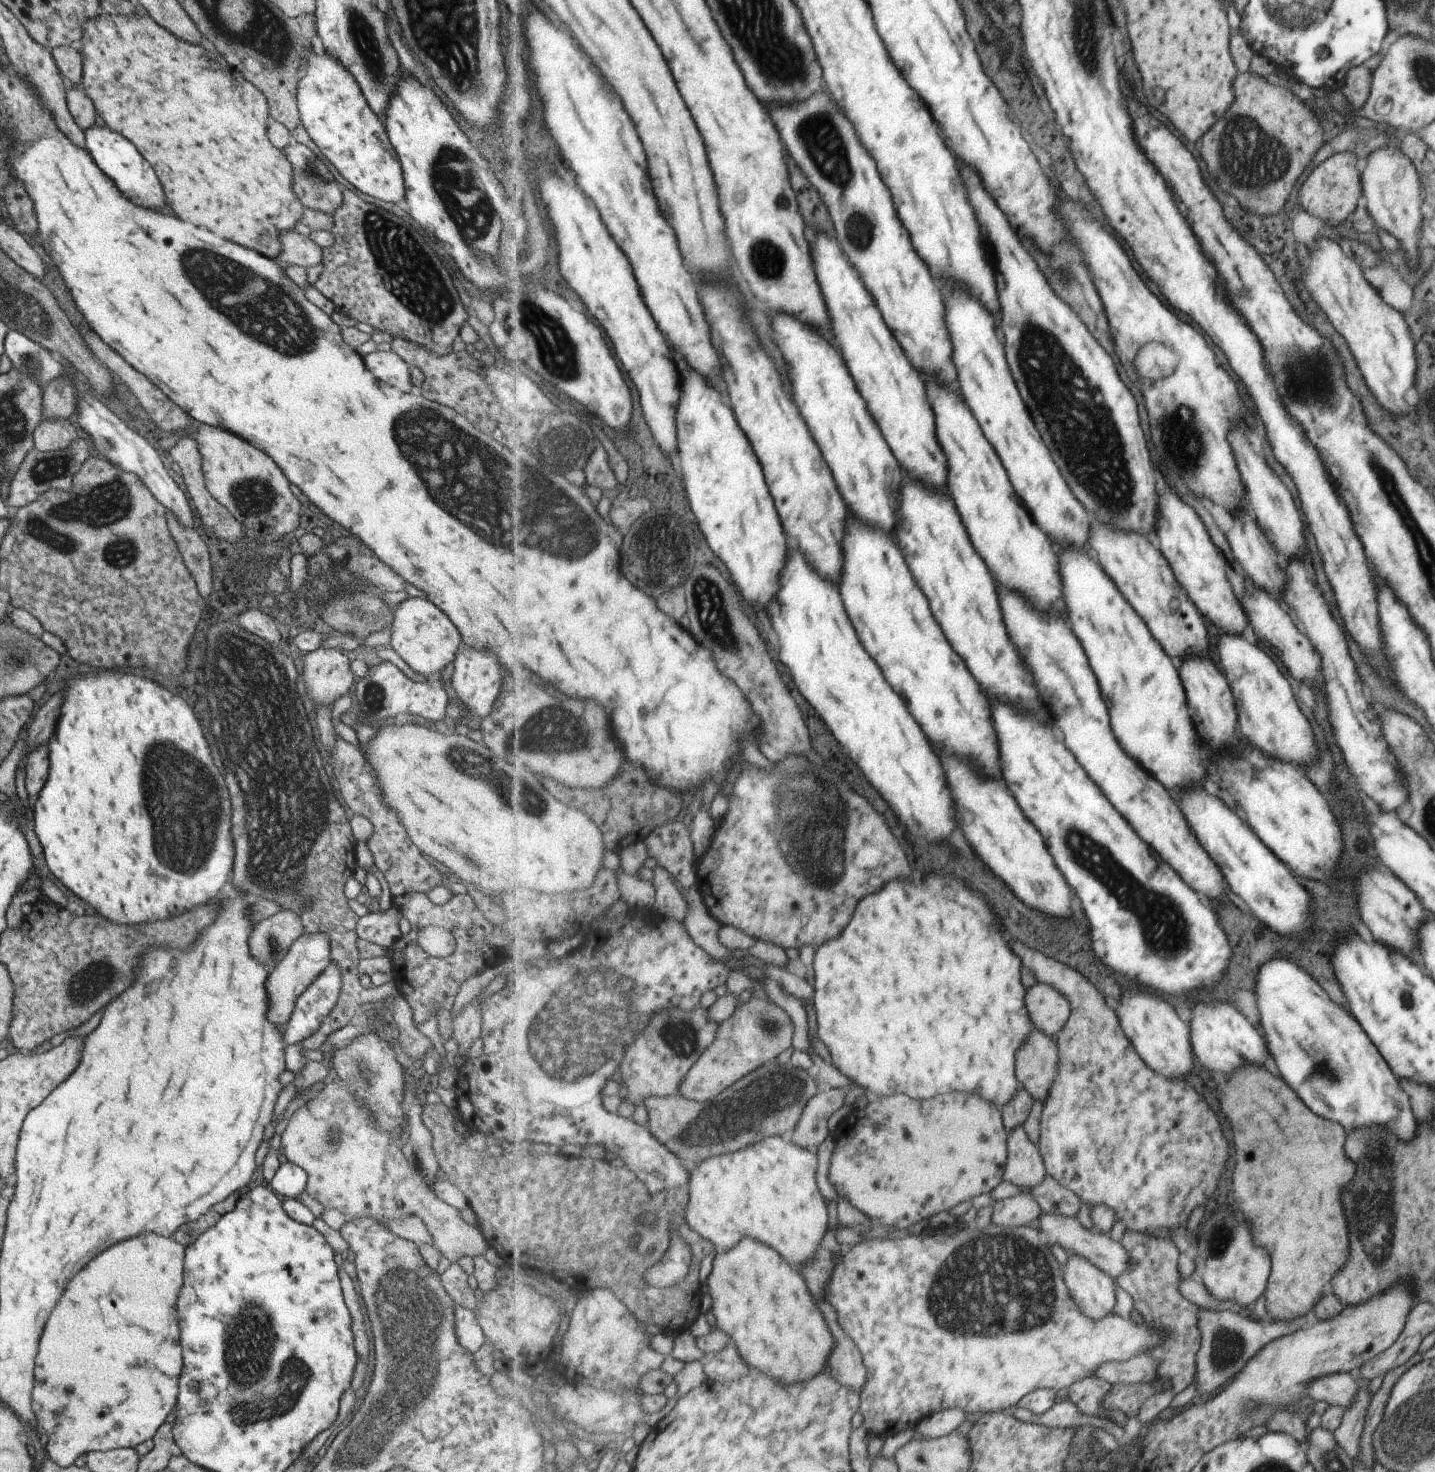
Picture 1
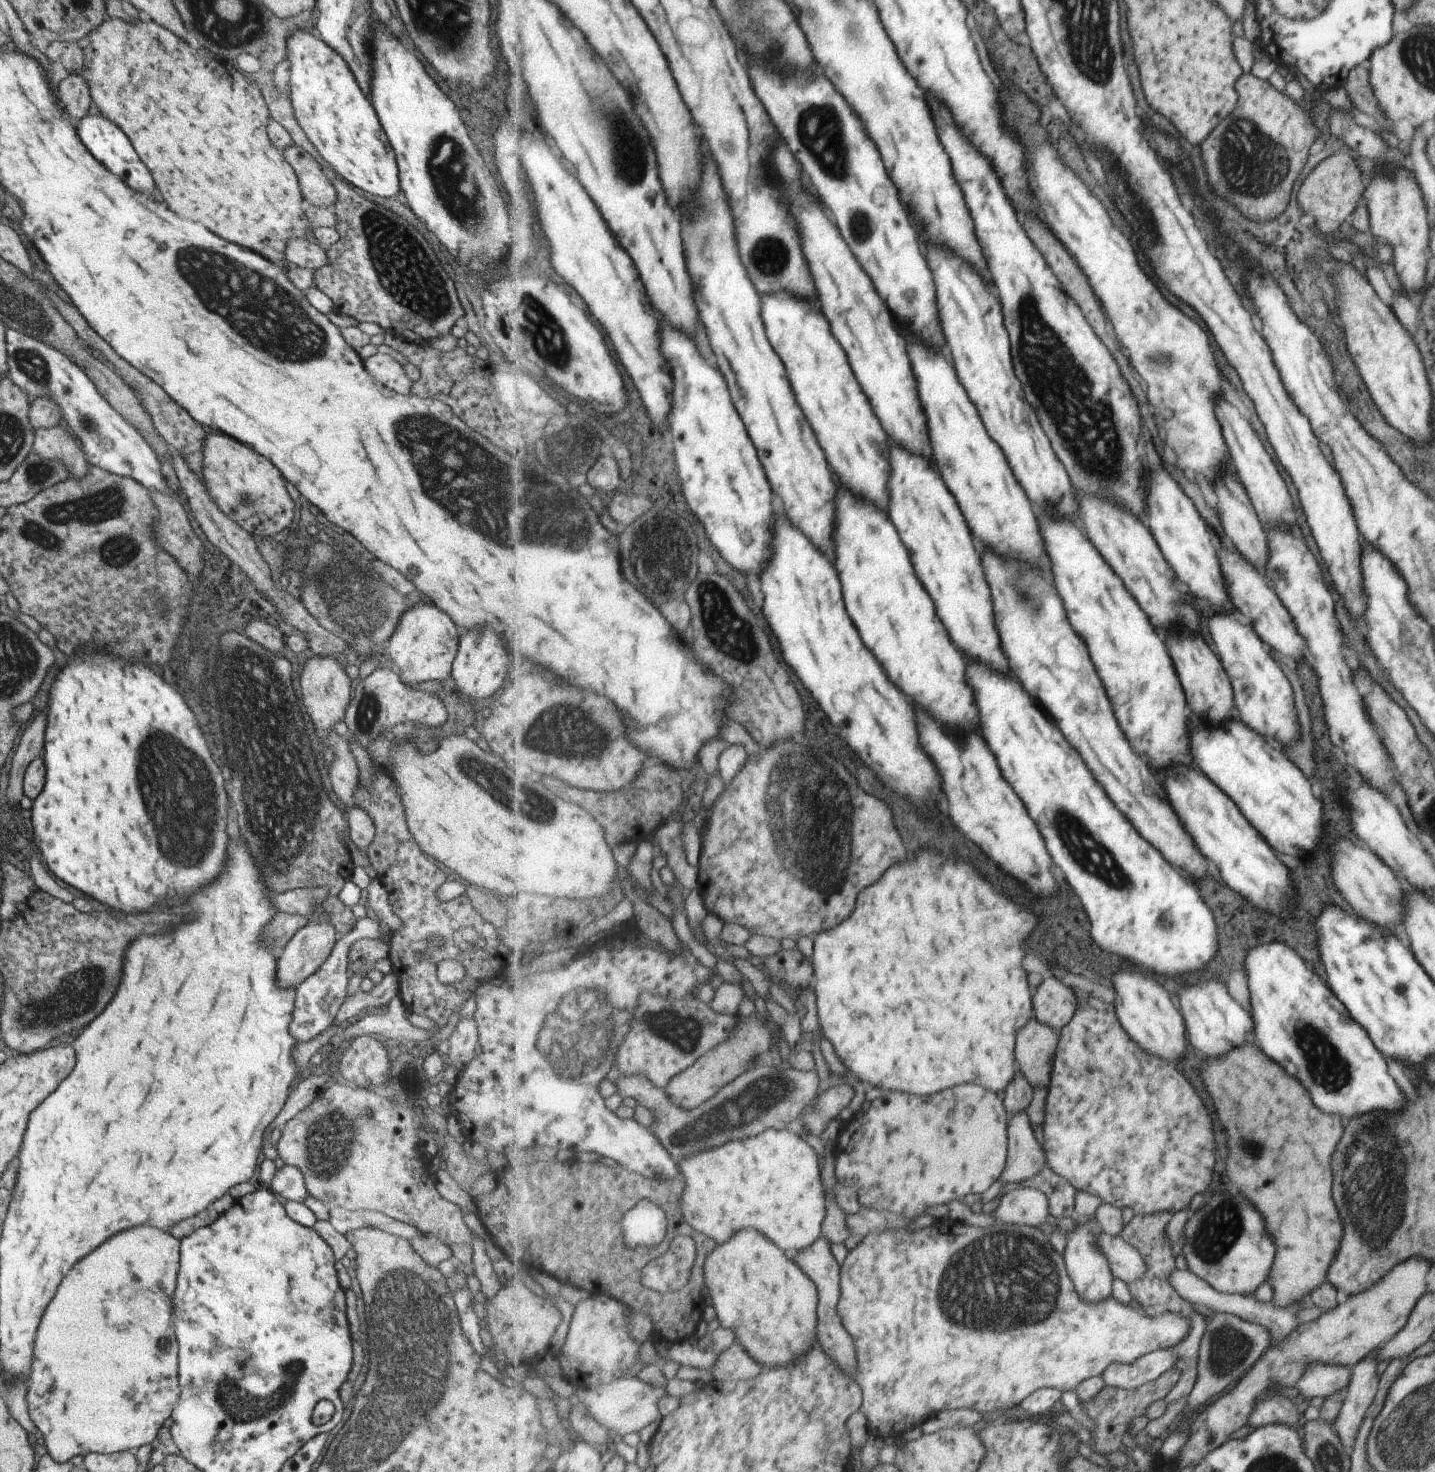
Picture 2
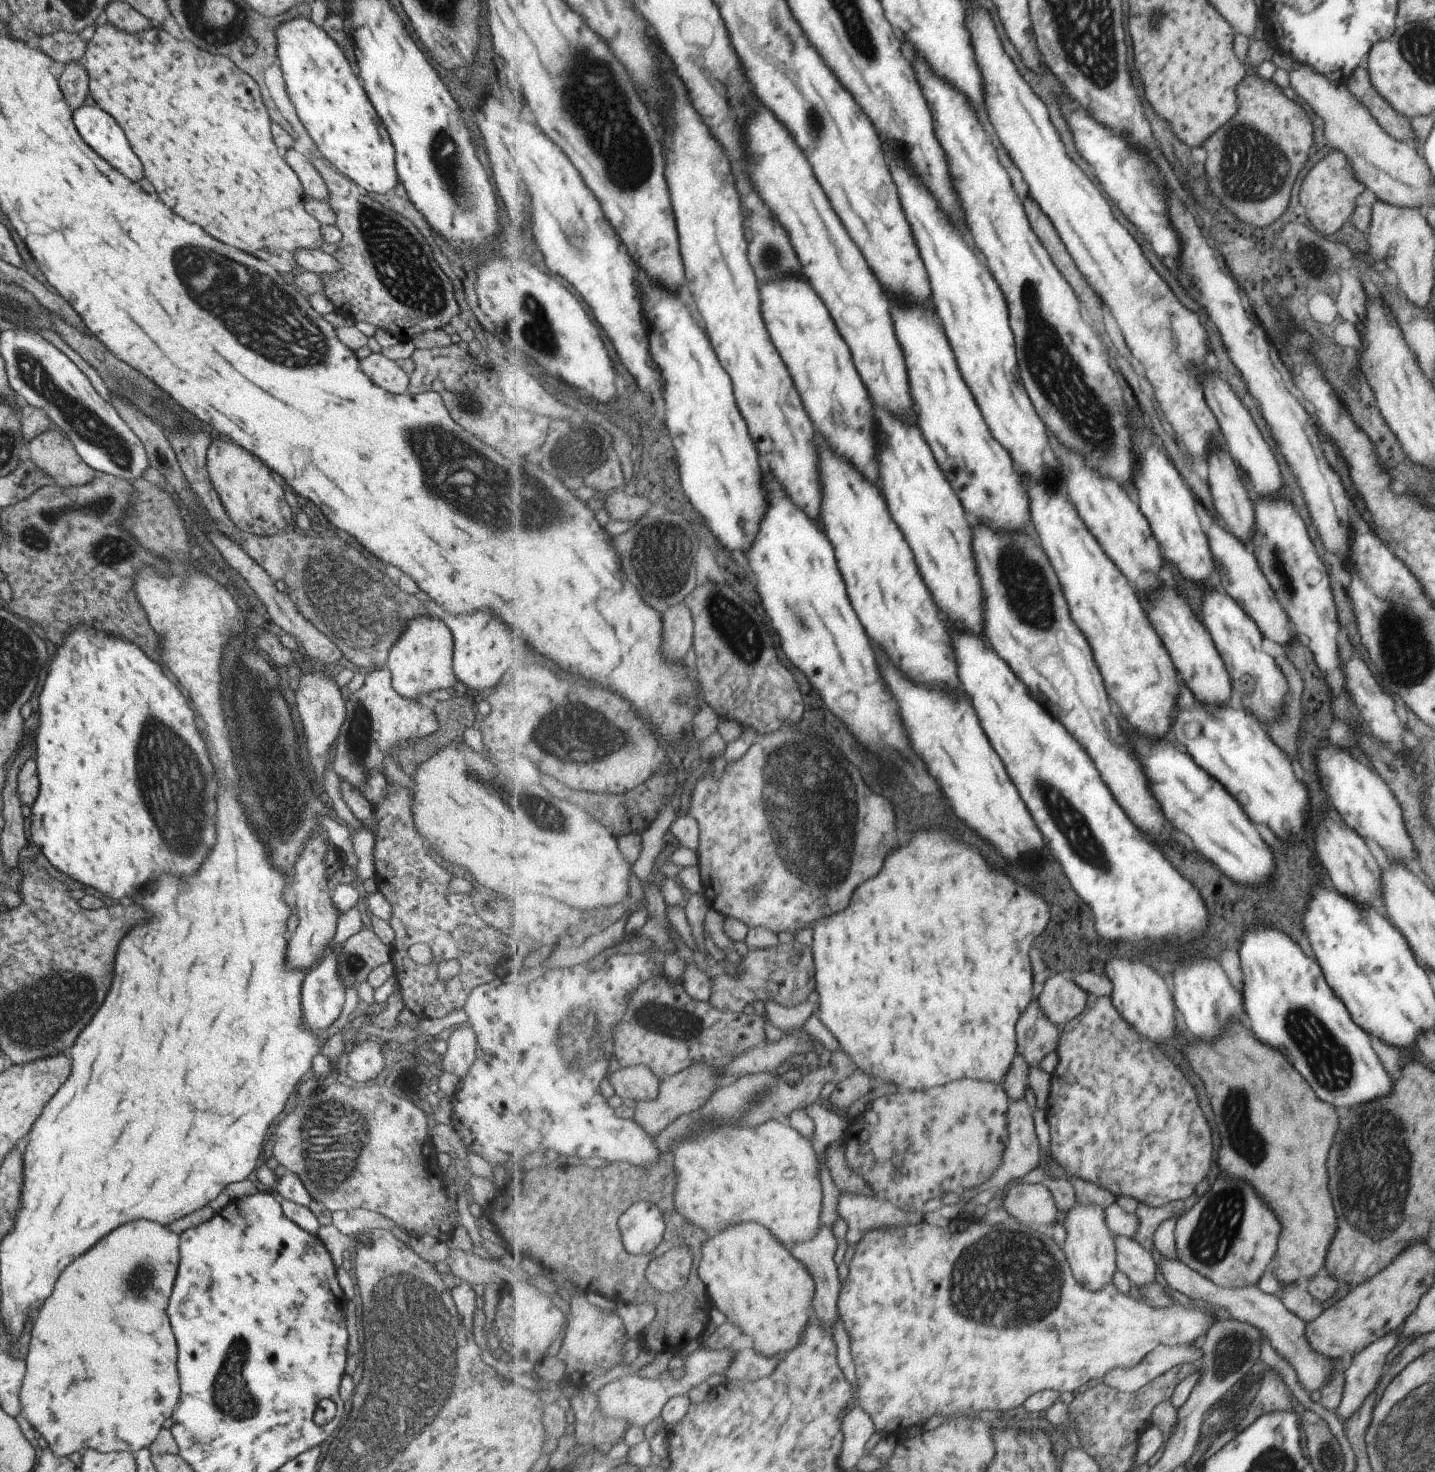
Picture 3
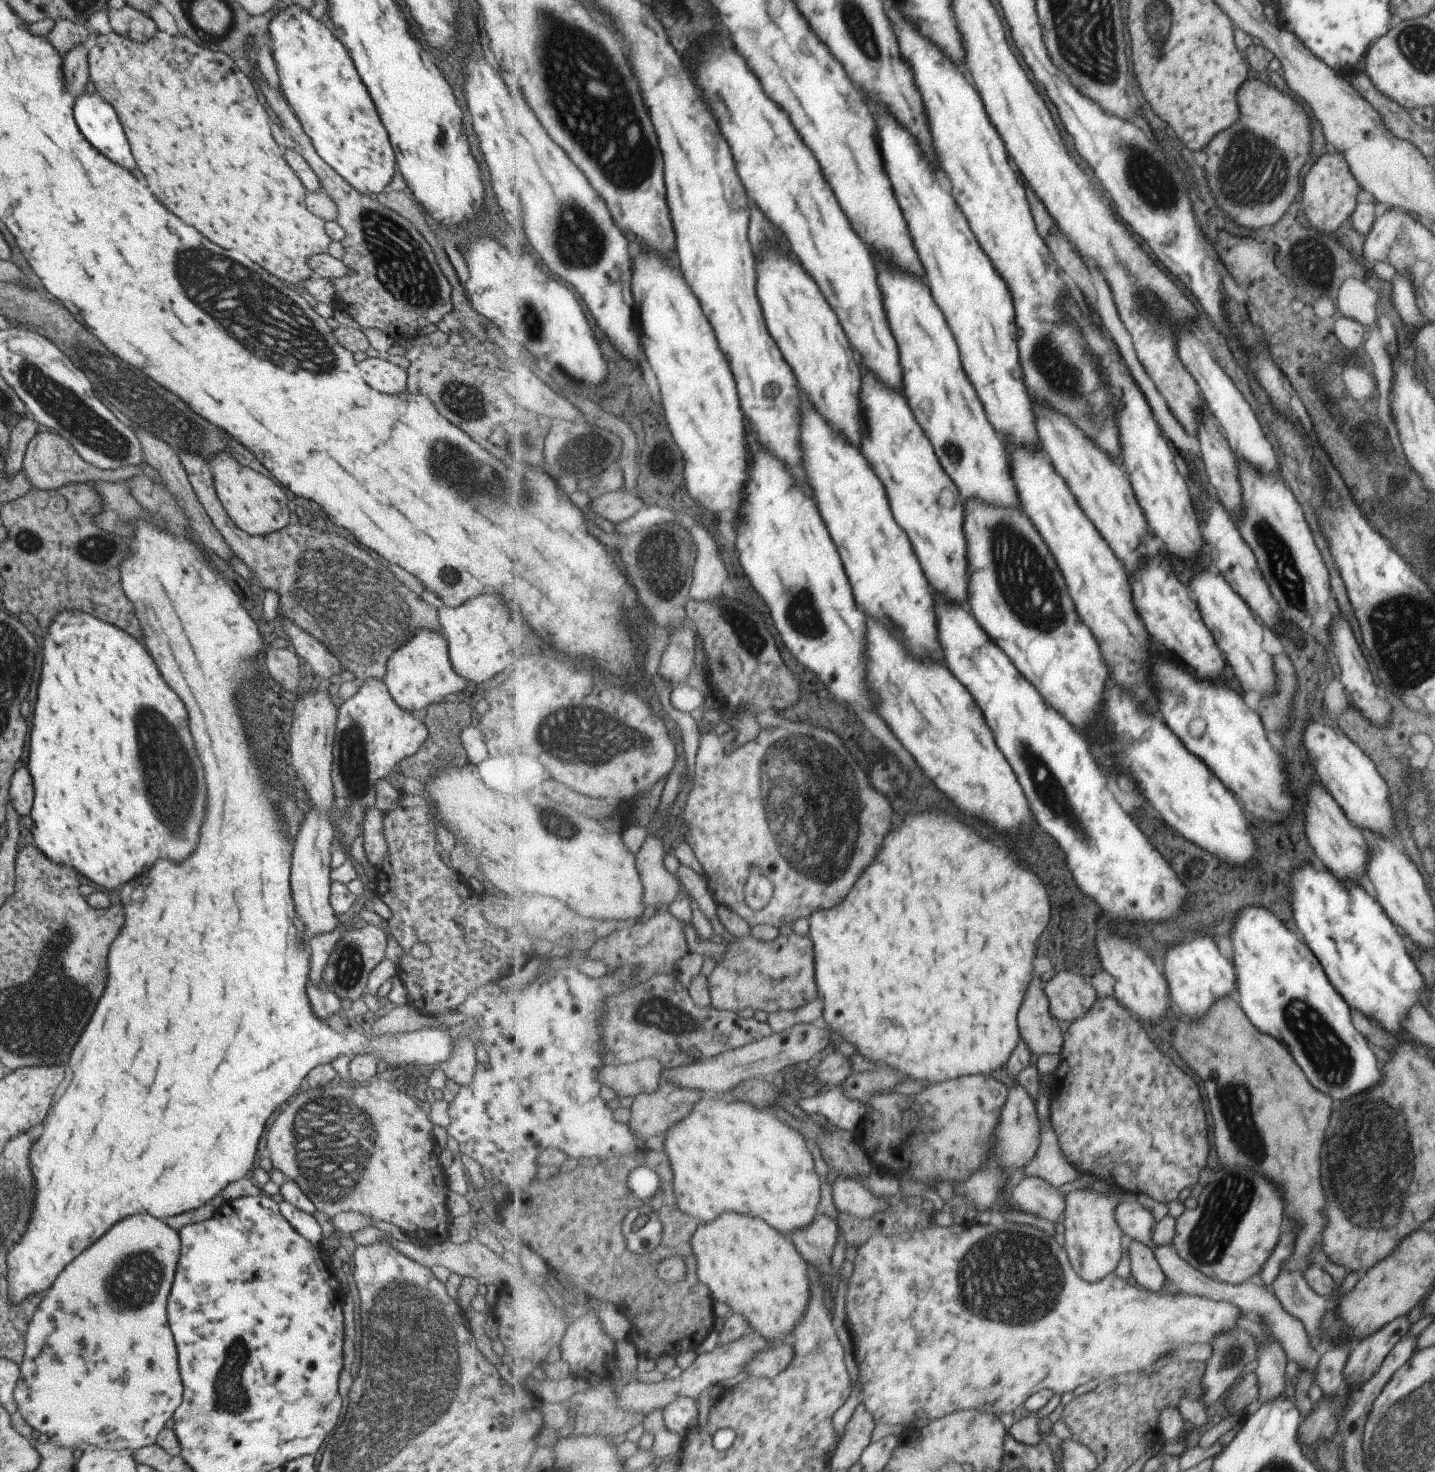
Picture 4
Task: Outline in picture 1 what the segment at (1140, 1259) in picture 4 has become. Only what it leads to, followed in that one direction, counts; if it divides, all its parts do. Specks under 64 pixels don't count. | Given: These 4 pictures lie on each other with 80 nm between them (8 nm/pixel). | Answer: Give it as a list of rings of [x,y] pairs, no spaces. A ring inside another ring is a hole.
[[[1041,1213],[1039,1220],[1036,1222],[1041,1233],[1048,1238],[1049,1246],[1058,1244],[1068,1255],[1071,1253],[1086,1259],[1089,1259],[1097,1266],[1101,1267],[1107,1274],[1110,1274],[1115,1280],[1130,1267],[1130,1254],[1122,1245],[1121,1241],[1111,1240],[1109,1234],[1099,1234],[1099,1230],[1087,1230],[1081,1226],[1079,1219],[1068,1217],[1060,1213]]]

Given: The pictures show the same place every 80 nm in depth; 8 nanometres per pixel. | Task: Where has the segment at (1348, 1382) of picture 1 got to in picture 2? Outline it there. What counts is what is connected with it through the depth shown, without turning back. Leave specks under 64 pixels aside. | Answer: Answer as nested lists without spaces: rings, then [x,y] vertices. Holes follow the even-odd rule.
[[[1313,1363],[1305,1369],[1301,1378],[1297,1380],[1295,1387],[1298,1392],[1303,1394],[1307,1399],[1315,1398],[1315,1396],[1327,1398],[1339,1391],[1345,1390],[1350,1379],[1350,1371],[1351,1368],[1349,1366],[1342,1367],[1341,1365],[1322,1365],[1321,1363]]]

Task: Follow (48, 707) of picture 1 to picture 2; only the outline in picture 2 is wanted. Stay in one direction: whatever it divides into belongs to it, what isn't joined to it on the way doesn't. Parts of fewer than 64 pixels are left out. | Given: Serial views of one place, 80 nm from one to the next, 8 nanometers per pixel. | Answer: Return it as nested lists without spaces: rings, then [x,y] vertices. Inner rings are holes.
[[[45,708],[31,720],[29,726],[21,733],[17,747],[13,750],[7,774],[5,796],[8,798],[12,811],[12,804],[19,801],[22,794],[22,778],[28,762],[42,754],[44,732],[46,727]]]

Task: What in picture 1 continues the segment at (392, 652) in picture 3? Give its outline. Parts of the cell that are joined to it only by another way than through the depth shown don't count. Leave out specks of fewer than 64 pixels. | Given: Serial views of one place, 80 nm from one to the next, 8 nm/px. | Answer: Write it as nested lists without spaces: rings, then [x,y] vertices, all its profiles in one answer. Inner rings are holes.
[[[425,596],[408,597],[392,610],[390,644],[387,647],[392,648],[412,671],[423,674],[425,678],[438,675],[453,660],[461,641],[458,630],[447,615]]]

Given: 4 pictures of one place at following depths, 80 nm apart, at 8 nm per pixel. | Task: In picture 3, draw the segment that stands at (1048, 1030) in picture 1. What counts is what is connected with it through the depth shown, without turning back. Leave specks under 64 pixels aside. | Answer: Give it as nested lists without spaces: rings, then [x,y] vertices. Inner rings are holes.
[[[1060,973],[1050,974],[1036,994],[1045,1016],[1053,1024],[1064,1025],[1074,1021],[1085,1010],[1088,996],[1073,980]]]

